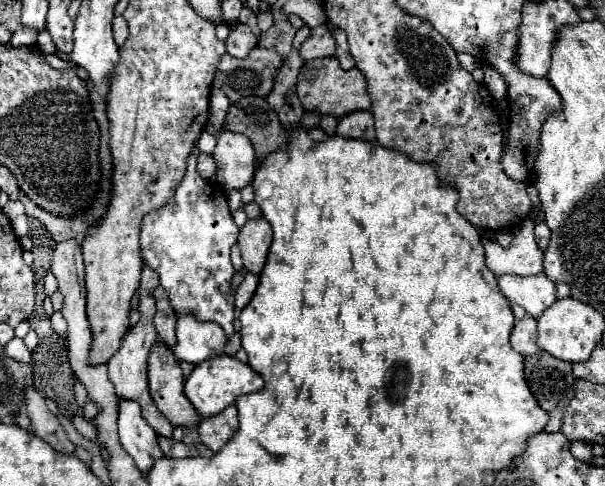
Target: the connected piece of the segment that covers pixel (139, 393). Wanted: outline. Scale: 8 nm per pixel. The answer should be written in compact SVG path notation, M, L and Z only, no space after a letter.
M143 266L141 270L141 284L139 284L139 322L135 326L131 326L127 330L127 334L123 336L123 344L119 346L119 350L111 356L111 360L107 362L109 366L109 380L115 384L115 392L117 396L121 398L127 398L127 400L135 400L141 404L143 408L143 418L149 422L149 426L153 430L157 430L157 434L161 436L171 436L173 432L173 426L171 422L157 410L155 402L151 400L149 396L149 384L147 384L147 358L149 358L149 352L151 348L155 346L157 342L157 334L155 334L155 326L153 326L153 314L155 314L155 302L153 302L153 290L155 286L159 286L159 276L149 268L149 266Z

